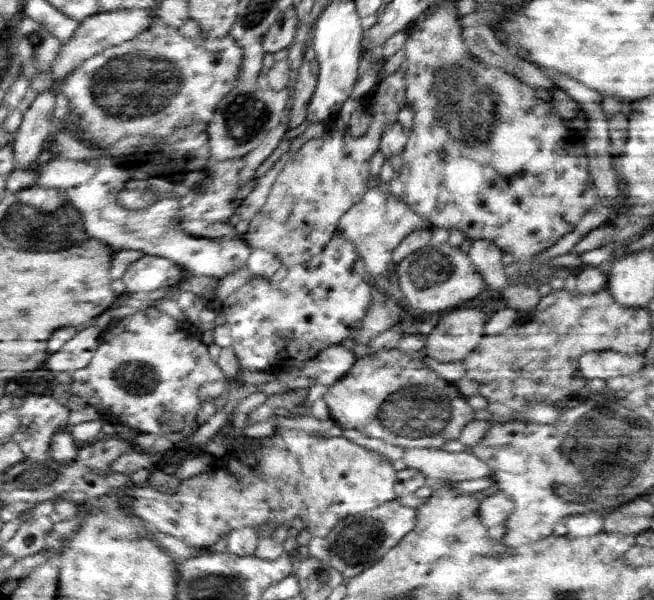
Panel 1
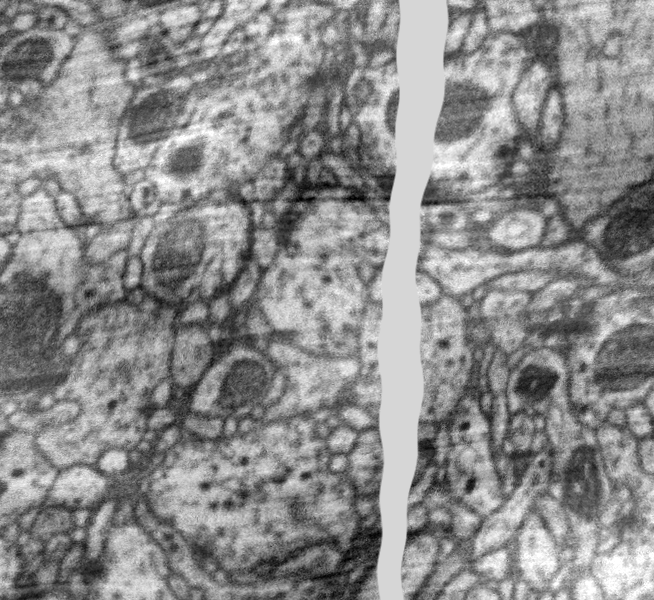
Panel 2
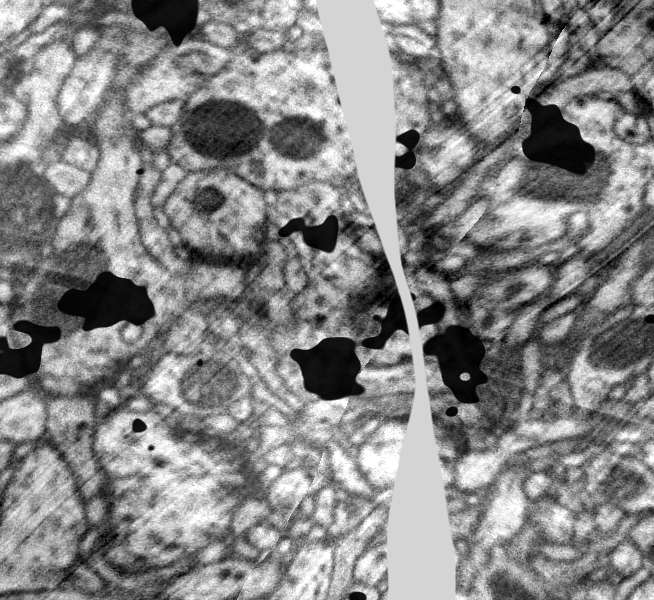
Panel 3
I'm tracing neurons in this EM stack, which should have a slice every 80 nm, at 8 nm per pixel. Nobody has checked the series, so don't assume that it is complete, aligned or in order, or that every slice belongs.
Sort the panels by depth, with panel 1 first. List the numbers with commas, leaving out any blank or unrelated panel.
1, 2, 3

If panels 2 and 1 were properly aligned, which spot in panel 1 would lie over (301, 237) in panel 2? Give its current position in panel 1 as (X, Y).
(299, 342)

